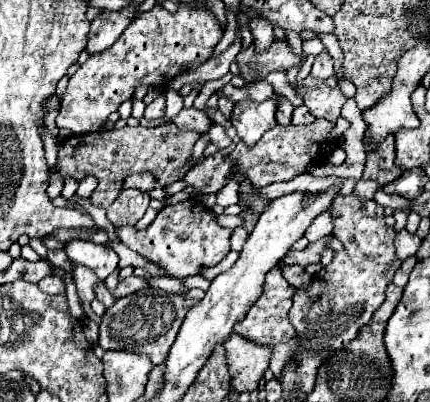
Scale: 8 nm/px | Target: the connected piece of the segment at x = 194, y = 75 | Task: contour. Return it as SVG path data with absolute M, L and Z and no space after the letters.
M237 25L237 37L235 41L227 47L227 51L223 51L221 55L217 57L211 57L207 63L203 63L201 67L197 67L195 71L187 71L183 75L177 75L175 81L169 85L173 91L179 91L183 85L187 83L205 83L205 81L211 81L211 79L221 79L223 75L229 73L229 65L235 61L237 53L241 51L241 35L239 35L239 25Z

